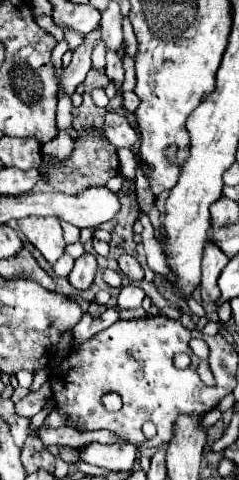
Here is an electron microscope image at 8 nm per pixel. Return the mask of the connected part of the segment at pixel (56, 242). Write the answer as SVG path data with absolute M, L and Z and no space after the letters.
M25 217L19 219L19 229L27 237L29 243L41 255L47 259L49 265L55 265L55 261L63 255L65 241L63 241L63 231L61 223L55 217Z

